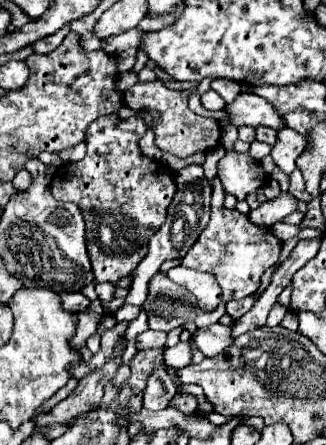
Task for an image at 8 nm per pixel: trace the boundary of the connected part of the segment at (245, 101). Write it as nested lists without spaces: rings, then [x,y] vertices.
[[[250,92],[240,94],[232,104],[226,106],[226,110],[234,126],[270,126],[276,130],[286,126],[284,118],[276,112],[276,108],[272,108],[272,104],[268,104],[268,100]]]

